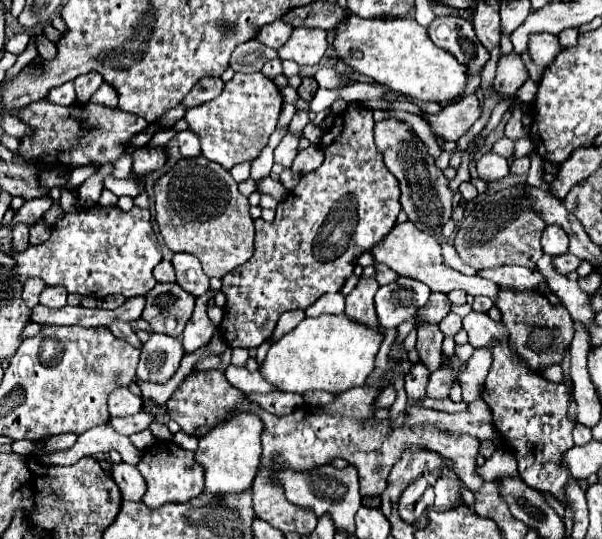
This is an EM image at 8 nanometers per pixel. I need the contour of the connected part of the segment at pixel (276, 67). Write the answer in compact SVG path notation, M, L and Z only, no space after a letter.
M273 59L268 61L263 66L261 72L268 78L274 79L276 76L283 73L282 61L280 59Z

